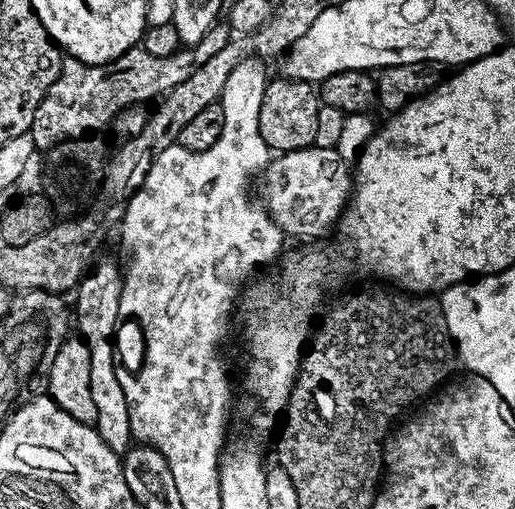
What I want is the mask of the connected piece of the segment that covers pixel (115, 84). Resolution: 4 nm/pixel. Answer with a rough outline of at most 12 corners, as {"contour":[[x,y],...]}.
{"contour":[[216,23],[173,55],[64,56],[33,115],[36,150],[90,134],[185,83],[228,40]]}

